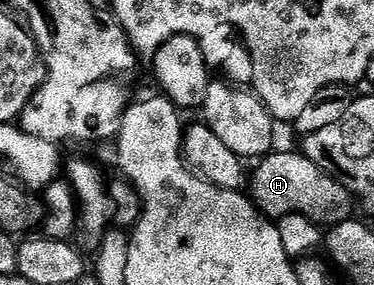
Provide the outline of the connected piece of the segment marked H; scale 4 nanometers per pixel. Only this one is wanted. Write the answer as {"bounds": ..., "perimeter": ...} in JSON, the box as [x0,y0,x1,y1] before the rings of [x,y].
{"bounds":[252,150,352,226],"perimeter":[[[275,150],[265,157],[252,172],[252,203],[263,216],[278,221],[282,216],[298,214],[319,226],[343,224],[351,219],[352,198],[327,172],[322,172],[301,151],[281,152]]]}

